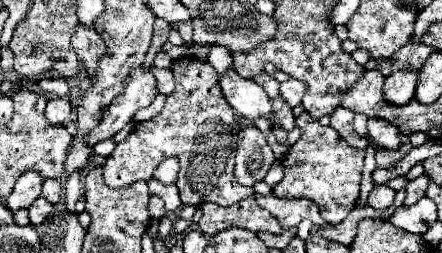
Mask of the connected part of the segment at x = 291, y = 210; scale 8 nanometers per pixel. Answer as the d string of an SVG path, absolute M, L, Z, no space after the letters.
M269 193L265 197L255 195L259 207L267 209L279 223L283 229L291 229L295 225L299 225L303 219L311 219L315 225L325 227L325 219L321 217L321 213L317 213L317 205L313 205L313 201L303 201L303 199L281 199L275 193Z

